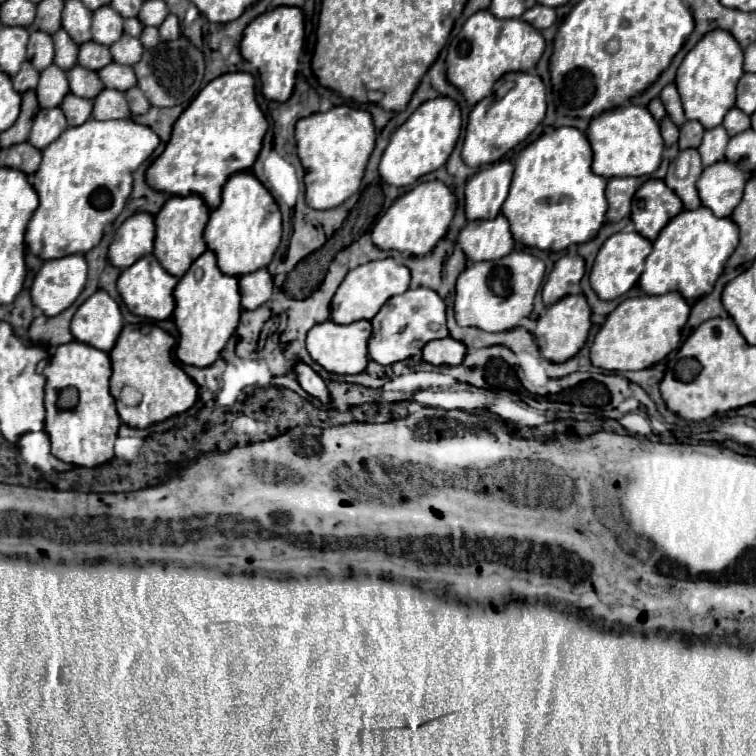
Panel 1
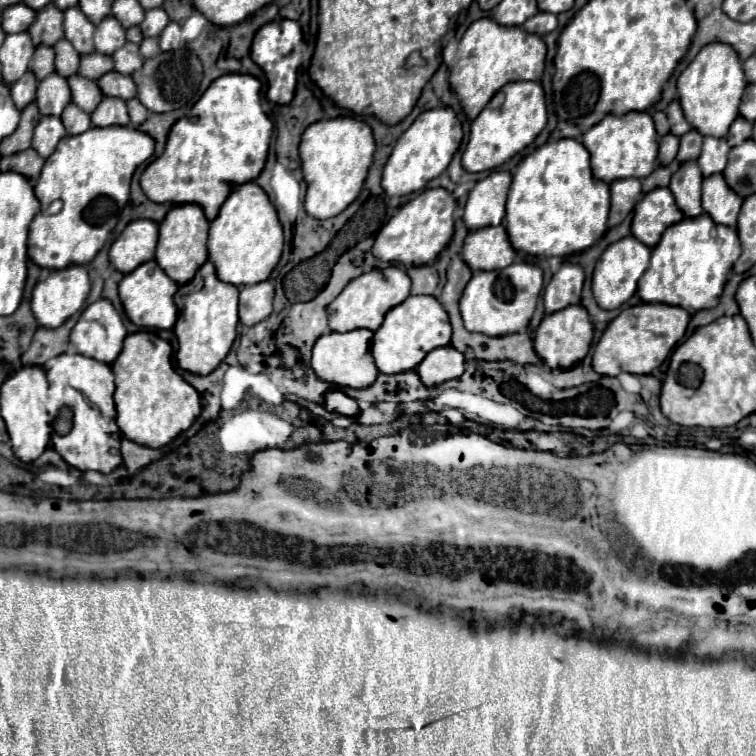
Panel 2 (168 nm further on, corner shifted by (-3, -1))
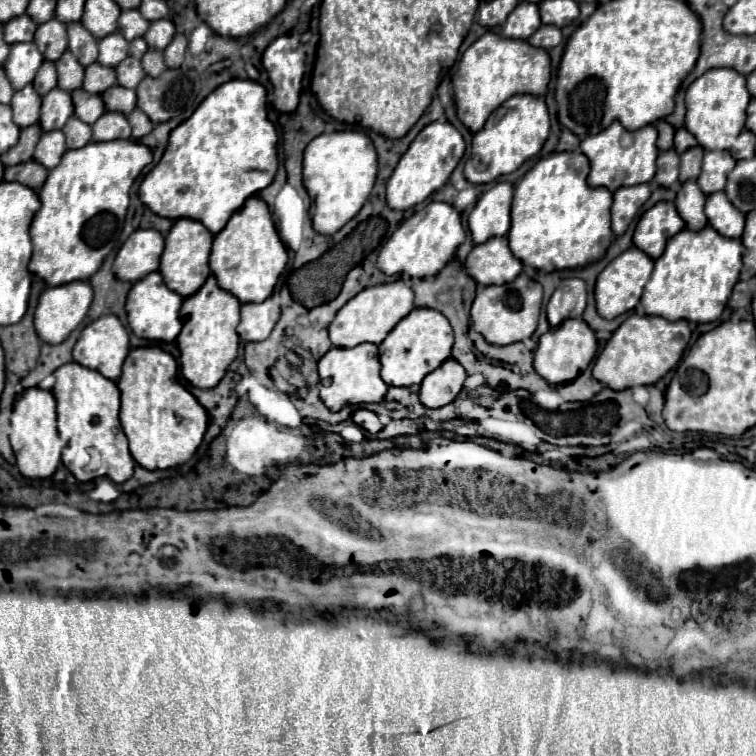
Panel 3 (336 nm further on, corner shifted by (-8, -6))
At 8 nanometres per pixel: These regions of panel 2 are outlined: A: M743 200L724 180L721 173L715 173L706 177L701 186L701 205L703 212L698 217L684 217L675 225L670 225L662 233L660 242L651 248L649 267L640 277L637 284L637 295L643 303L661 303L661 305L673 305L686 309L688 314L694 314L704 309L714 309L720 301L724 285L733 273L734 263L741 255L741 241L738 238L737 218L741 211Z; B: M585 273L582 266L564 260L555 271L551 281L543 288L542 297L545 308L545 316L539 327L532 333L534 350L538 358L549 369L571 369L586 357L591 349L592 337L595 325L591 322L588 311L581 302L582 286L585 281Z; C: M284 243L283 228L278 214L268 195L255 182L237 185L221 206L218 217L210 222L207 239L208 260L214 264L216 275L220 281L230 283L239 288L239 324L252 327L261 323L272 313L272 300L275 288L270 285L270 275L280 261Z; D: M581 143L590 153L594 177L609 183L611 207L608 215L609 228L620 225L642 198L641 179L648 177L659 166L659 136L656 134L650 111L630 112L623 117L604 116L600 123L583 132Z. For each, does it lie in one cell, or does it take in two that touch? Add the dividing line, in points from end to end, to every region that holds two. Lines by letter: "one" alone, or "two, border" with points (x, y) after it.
A: two, border (703, 212), (716, 222), (735, 228)
B: two, border (579, 304), (569, 304), (545, 315)
C: two, border (268, 280), (257, 281), (254, 284), (245, 284), (239, 288)
D: two, border (640, 180), (636, 177), (625, 177), (623, 179), (615, 179), (609, 183)

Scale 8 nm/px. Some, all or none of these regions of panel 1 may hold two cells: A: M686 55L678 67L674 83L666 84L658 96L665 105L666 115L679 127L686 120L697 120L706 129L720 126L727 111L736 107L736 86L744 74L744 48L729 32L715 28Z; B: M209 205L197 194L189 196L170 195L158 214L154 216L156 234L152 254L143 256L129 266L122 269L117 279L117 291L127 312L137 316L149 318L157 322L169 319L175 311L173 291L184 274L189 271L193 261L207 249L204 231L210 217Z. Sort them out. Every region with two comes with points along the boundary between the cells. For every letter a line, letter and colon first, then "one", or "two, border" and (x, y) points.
A: two, border (674, 83), (680, 101), (686, 119)
B: two, border (153, 253), (160, 265), (179, 279)

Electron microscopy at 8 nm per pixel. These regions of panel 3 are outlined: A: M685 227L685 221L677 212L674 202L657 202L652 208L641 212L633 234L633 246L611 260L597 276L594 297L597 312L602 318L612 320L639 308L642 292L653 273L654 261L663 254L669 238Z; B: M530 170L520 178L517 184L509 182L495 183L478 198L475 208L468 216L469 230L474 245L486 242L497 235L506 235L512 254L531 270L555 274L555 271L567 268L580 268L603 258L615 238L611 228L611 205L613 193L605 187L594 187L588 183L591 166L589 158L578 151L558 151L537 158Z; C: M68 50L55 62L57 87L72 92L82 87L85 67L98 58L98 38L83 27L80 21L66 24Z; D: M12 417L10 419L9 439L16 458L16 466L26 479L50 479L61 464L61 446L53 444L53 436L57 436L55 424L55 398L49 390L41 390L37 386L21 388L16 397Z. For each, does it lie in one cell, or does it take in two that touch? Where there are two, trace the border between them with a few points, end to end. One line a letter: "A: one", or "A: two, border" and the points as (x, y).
A: two, border (633, 245), (642, 249), (654, 260)
B: two, border (514, 185), (510, 205), (509, 226), (506, 235)
C: two, border (68, 48), (76, 58), (84, 67)
D: one

